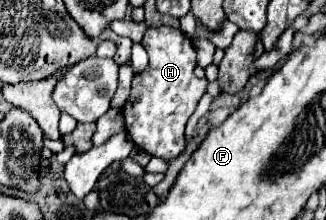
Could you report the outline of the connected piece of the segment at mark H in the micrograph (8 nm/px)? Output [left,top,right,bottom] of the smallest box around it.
[123,27,209,161]

